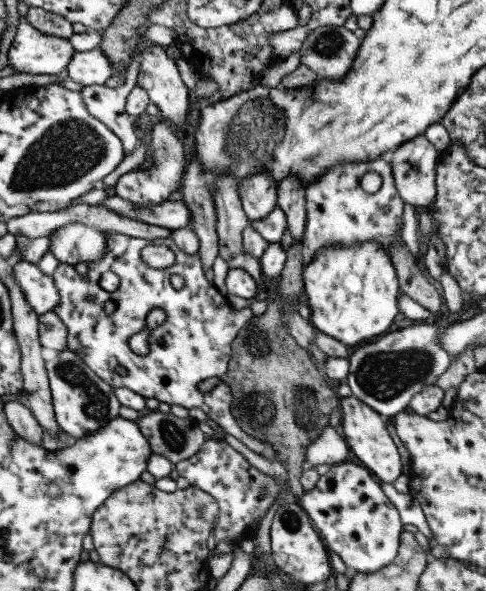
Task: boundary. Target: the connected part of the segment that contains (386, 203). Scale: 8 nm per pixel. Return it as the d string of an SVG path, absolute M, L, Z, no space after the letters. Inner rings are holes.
M378 157L370 161L348 162L332 166L322 172L314 183L304 187L304 201L306 221L304 222L303 238L301 241L300 255L302 265L311 262L314 254L324 246L353 246L356 242L374 240L378 242L386 251L389 257L389 249L394 242L399 242L399 229L401 227L402 204L400 197L394 189L393 173L387 157ZM366 173L377 173L382 180L382 185L376 193L364 193L360 188L360 180Z

